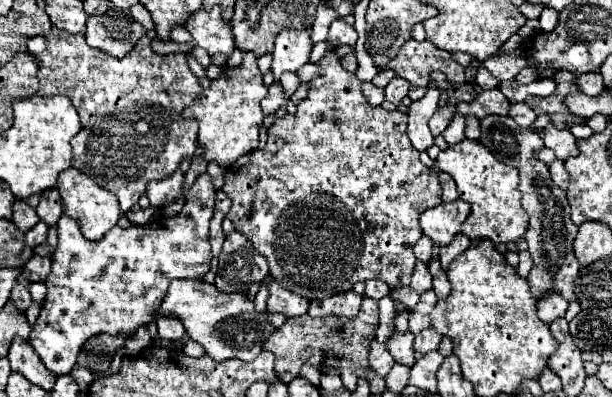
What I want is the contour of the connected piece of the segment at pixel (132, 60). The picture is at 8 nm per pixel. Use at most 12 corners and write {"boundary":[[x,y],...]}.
{"boundary":[[52,26],[26,44],[68,96],[72,166],[128,212],[196,152],[202,86],[144,36],[124,58]]}

